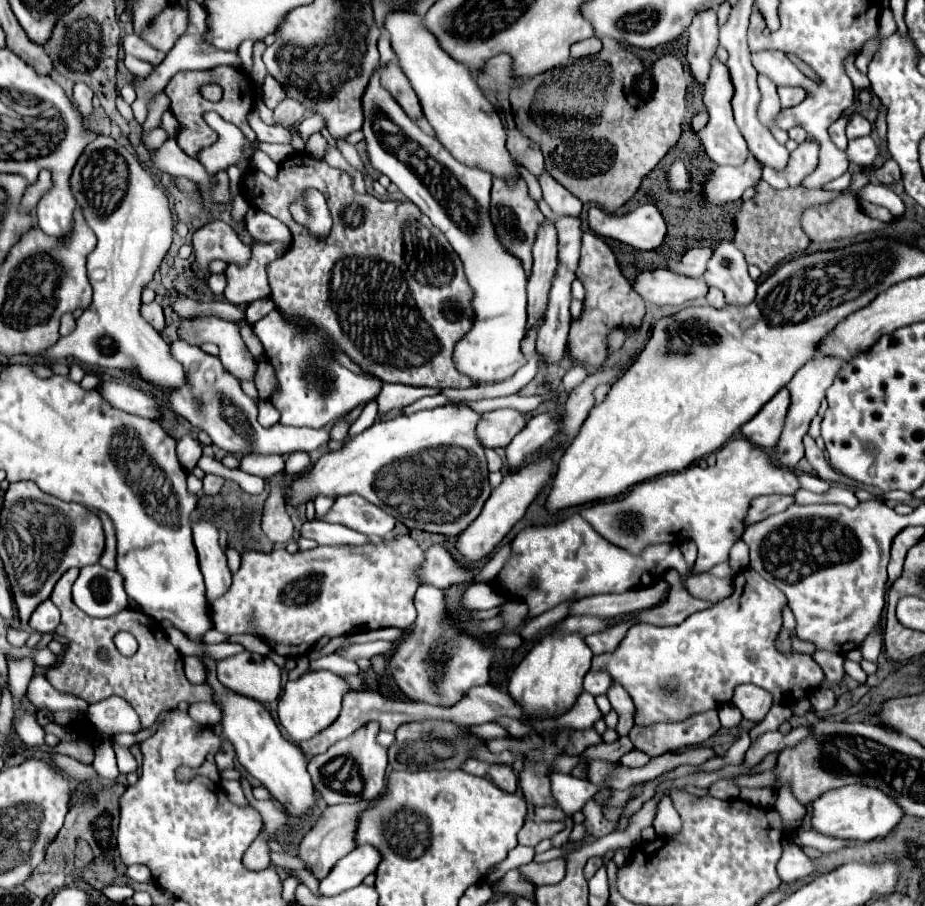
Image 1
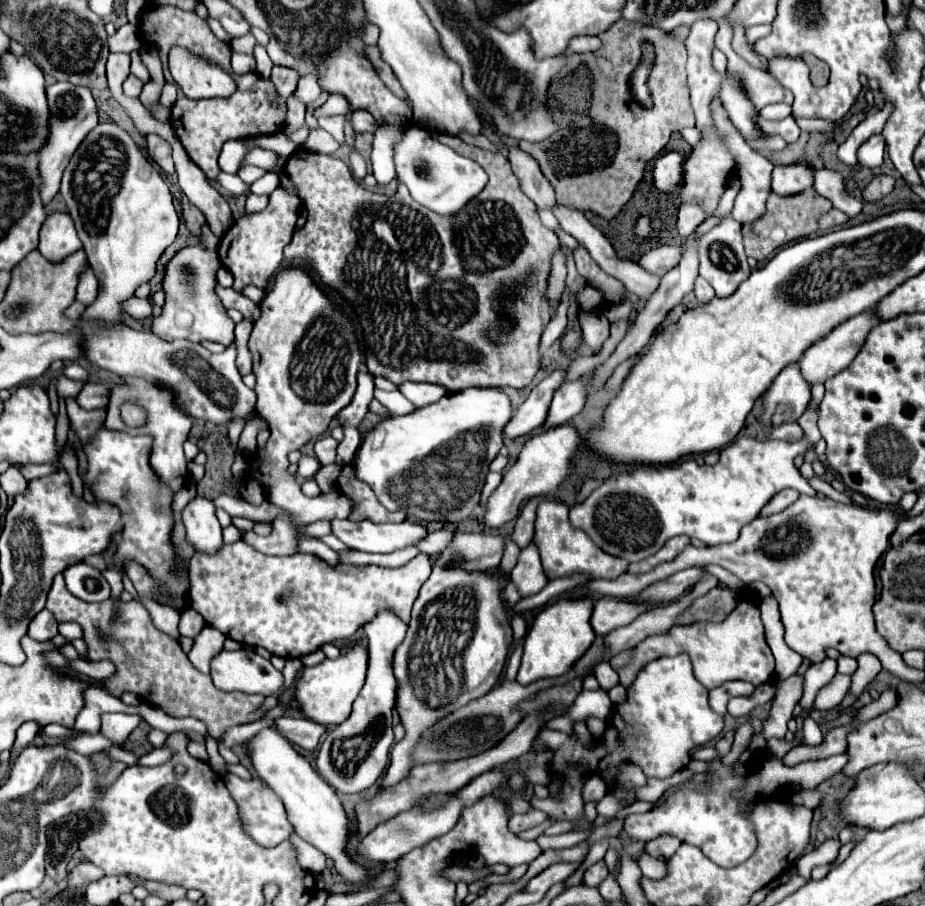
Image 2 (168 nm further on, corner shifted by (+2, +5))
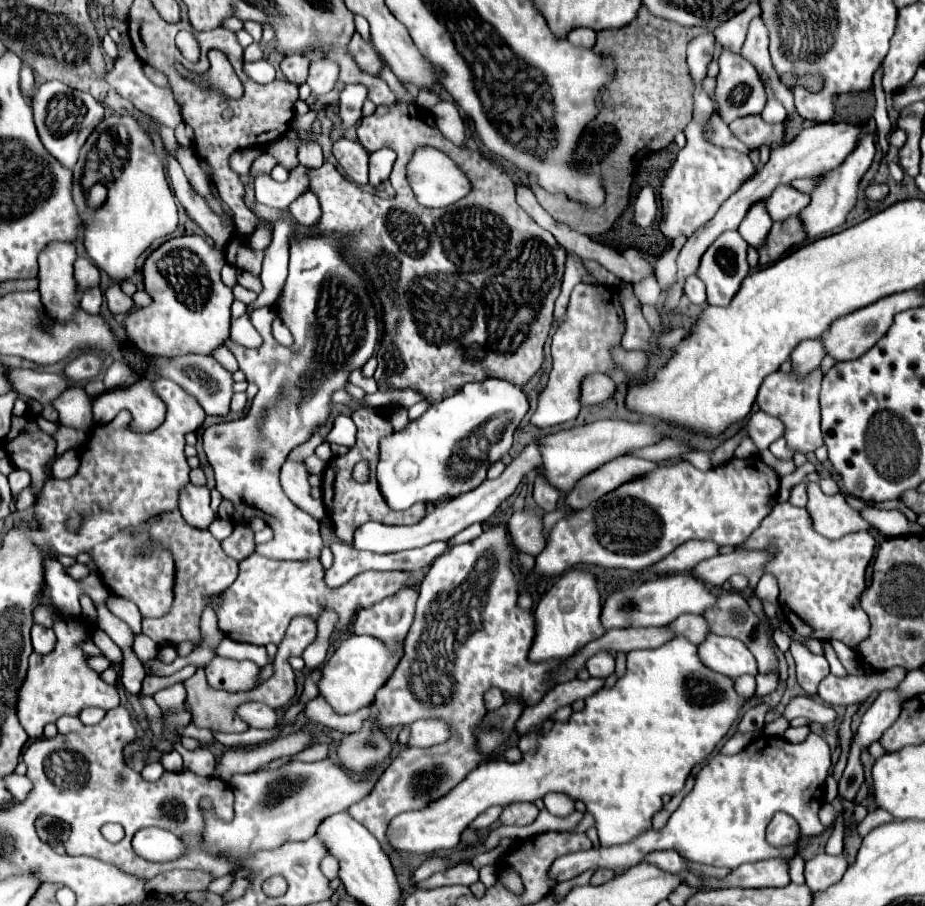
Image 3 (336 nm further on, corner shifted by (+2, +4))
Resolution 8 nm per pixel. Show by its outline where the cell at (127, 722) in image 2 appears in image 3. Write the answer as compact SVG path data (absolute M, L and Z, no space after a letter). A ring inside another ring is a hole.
M85 707L79 713L79 719L83 725L97 725L105 717L105 711L99 707Z

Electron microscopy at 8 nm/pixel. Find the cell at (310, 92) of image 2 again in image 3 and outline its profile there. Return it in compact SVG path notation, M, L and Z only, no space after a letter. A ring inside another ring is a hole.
M327 57L313 59L309 67L309 77L307 77L311 93L317 97L329 93L337 83L337 75L339 75L339 65L335 61Z

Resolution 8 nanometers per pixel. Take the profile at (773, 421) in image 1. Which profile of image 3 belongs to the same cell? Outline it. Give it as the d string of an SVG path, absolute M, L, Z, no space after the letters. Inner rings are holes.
M805 339L799 343L799 347L791 355L793 371L811 371L811 367L819 367L821 359L825 357L823 339Z

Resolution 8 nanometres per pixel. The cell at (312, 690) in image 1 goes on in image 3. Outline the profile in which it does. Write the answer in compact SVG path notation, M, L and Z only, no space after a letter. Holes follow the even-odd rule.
M349 635L341 641L333 657L325 661L323 679L319 681L319 691L335 711L343 715L355 713L359 707L371 703L377 689L381 689L387 683L401 657L403 657L403 641L397 641L395 647L389 649L389 645L377 637Z

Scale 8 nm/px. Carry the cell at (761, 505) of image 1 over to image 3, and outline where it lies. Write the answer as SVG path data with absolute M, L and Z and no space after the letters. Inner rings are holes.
M805 481L791 489L789 501L791 501L795 507L805 507L805 505L807 505L807 483L805 483Z

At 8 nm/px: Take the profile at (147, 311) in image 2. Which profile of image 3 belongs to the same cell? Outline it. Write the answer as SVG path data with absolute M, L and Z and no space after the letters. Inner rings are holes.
M119 283L111 285L111 287L105 291L105 297L107 297L107 305L109 305L109 311L111 311L111 313L129 313L129 311L133 309L131 297L121 291Z

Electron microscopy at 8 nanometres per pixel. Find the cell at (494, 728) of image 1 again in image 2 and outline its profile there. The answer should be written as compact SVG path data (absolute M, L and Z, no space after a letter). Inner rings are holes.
M544 726L541 729L538 737L542 739L552 750L558 749L565 740L569 739L565 733L551 730L547 726Z

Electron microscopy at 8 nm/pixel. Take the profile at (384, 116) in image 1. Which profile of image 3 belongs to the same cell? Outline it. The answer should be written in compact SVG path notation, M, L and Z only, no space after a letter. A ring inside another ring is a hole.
M423 147L415 151L409 163L407 177L415 197L423 207L447 207L467 195L467 191L471 191L471 183L463 175L463 171L459 171L459 167L455 167L455 163L447 155L441 155L441 151L433 147Z

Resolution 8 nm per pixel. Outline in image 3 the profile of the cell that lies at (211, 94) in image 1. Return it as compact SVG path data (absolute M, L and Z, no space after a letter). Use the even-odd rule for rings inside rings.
M211 49L209 51L209 61L211 61L211 69L207 71L205 75L205 81L215 87L215 89L221 89L225 95L231 95L231 97L239 97L243 95L243 87L241 87L241 81L239 77L235 75L231 63L227 61L227 57L217 51L217 49Z

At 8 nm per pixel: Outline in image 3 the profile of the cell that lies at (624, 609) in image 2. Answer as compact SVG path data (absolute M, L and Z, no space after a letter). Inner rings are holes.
M669 573L661 575L657 579L649 579L641 585L631 585L613 591L603 605L603 625L607 629L615 627L663 627L673 623L683 613L695 613L703 615L705 611L713 609L717 603L717 597L707 589L707 585L693 577L693 573Z

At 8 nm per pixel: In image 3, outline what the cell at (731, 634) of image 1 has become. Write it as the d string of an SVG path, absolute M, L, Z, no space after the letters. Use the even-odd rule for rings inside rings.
M709 635L705 643L699 645L699 657L713 671L731 675L733 679L745 673L757 675L755 657L743 643L739 643L739 639Z

